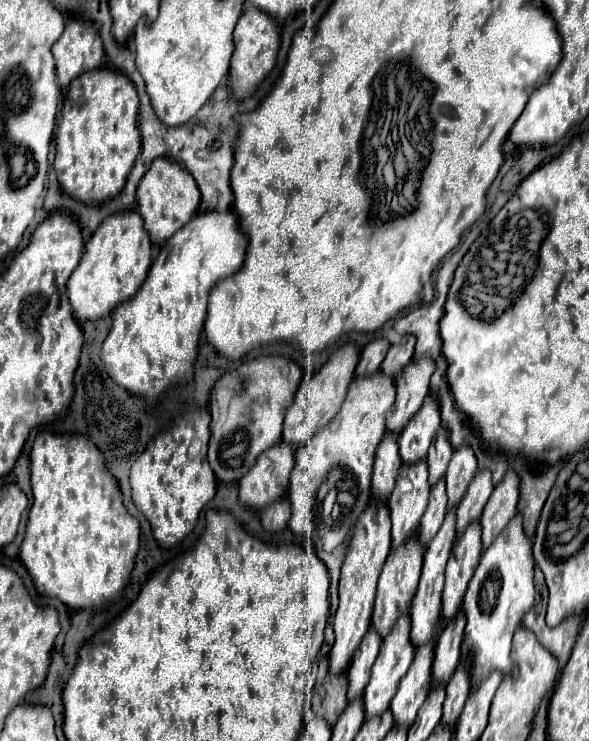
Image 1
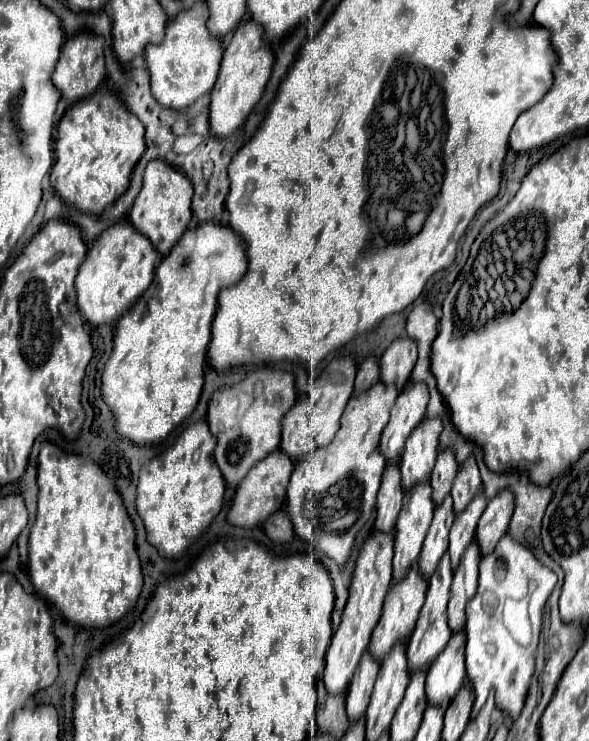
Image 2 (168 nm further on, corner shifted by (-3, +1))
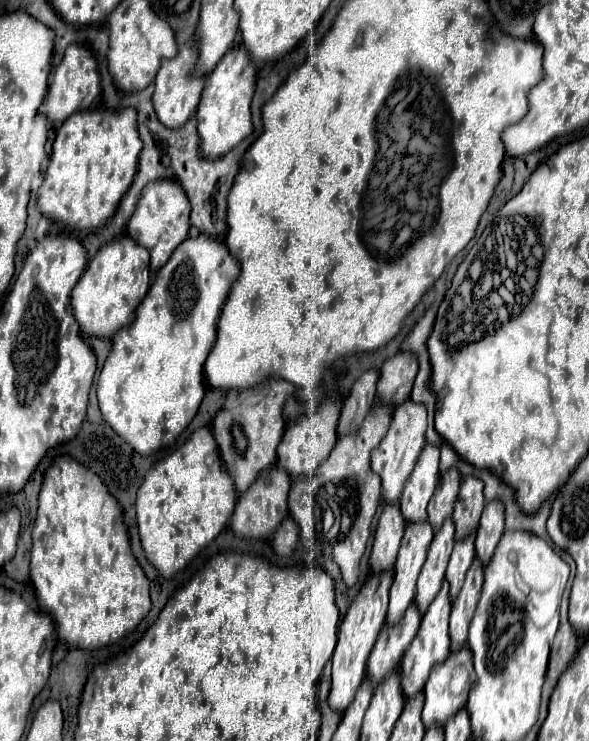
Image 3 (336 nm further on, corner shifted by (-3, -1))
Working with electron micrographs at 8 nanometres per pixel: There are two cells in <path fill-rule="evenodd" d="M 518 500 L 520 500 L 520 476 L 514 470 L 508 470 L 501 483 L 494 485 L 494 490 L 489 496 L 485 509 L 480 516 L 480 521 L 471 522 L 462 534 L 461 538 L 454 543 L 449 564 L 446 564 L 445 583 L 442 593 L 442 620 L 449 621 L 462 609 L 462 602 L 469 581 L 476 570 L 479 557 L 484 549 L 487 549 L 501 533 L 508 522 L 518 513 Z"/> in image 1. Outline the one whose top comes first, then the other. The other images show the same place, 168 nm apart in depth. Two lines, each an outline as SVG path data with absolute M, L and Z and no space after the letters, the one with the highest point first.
M508 470L501 483L494 485L494 490L480 516L484 549L492 544L508 522L517 515L518 500L520 500L520 476L514 470Z
M480 521L471 522L454 543L449 564L446 564L442 593L442 620L449 621L462 609L469 581L483 553Z

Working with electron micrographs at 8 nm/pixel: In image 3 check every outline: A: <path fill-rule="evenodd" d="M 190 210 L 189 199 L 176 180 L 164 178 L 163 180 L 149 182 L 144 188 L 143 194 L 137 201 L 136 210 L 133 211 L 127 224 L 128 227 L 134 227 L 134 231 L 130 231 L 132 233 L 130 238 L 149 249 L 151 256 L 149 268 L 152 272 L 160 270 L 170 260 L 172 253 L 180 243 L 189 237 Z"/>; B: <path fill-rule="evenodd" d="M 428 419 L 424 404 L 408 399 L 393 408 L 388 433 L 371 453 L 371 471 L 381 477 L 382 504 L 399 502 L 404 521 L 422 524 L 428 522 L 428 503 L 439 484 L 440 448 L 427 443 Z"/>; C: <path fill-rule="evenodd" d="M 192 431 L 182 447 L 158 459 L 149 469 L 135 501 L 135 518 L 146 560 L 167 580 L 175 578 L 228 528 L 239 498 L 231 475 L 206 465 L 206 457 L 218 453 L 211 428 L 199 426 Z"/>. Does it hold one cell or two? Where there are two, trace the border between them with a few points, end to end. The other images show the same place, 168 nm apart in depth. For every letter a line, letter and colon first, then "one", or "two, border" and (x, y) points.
A: one
B: two, border (426, 442), (421, 448), (417, 460), (404, 483), (399, 501)
C: one

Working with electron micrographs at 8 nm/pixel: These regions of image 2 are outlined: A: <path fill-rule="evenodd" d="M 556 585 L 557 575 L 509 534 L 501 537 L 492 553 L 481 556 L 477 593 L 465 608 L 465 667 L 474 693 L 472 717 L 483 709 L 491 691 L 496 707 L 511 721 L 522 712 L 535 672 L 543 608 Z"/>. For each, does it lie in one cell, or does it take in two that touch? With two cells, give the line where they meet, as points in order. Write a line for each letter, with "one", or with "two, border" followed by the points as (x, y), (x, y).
A: one

